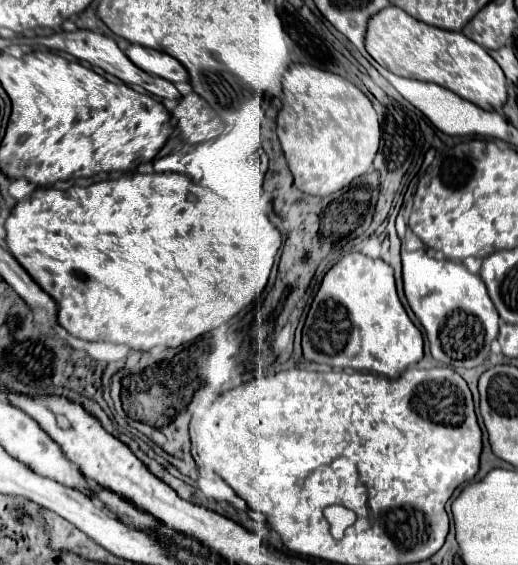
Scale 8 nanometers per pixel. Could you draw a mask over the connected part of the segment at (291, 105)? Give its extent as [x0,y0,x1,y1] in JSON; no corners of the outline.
[277,64,381,196]

